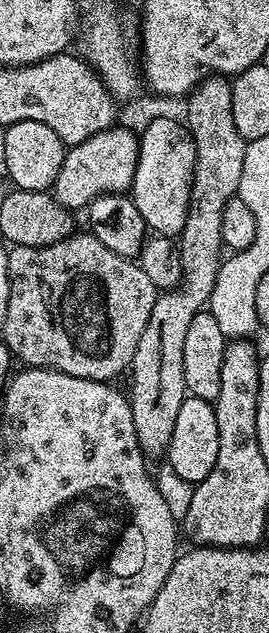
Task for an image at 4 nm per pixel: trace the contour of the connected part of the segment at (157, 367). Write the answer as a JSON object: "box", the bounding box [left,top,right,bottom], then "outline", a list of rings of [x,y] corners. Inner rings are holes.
{"box":[128,74,248,462],"outline":[[[213,74],[207,76],[189,93],[186,102],[184,120],[196,142],[196,166],[190,208],[186,211],[186,225],[180,237],[182,283],[179,287],[163,291],[155,299],[148,326],[140,338],[140,346],[136,346],[136,354],[132,358],[128,372],[131,384],[128,399],[132,410],[132,426],[136,426],[136,442],[142,455],[150,462],[158,459],[161,461],[165,457],[172,442],[172,429],[176,427],[176,413],[180,410],[180,402],[184,402],[188,395],[184,382],[184,337],[188,334],[188,325],[192,323],[192,318],[196,318],[196,314],[209,305],[210,295],[216,286],[218,265],[224,256],[220,222],[224,218],[224,206],[232,197],[238,195],[240,170],[244,170],[244,154],[248,143],[240,134],[240,130],[236,130],[236,122],[232,119],[232,83],[227,77]]]}

